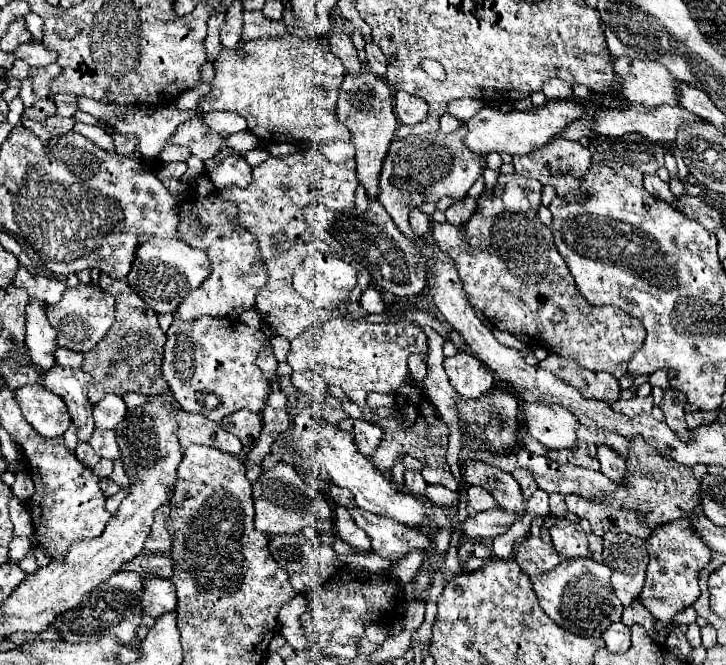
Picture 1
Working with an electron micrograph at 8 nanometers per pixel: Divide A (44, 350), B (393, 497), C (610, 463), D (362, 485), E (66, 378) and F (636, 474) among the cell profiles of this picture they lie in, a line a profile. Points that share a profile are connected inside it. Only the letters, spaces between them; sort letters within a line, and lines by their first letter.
A
B D
C
E
F

